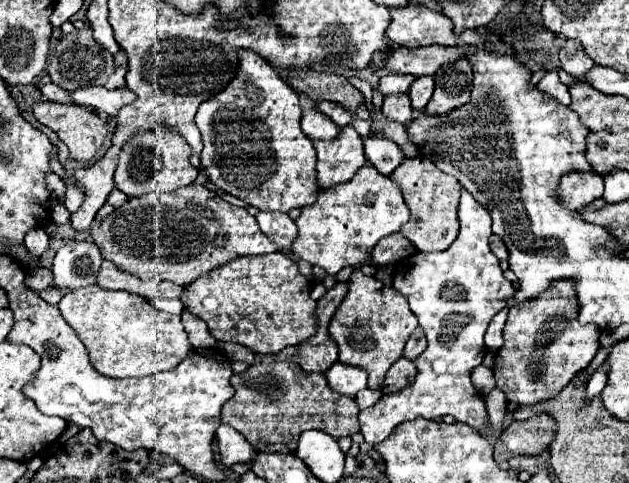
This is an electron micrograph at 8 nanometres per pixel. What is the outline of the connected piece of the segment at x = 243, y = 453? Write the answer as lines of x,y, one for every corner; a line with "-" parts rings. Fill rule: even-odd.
221,424
217,428
217,442
219,442
221,460
225,466
253,462
253,458
257,456
257,450
237,430
233,430
227,424

